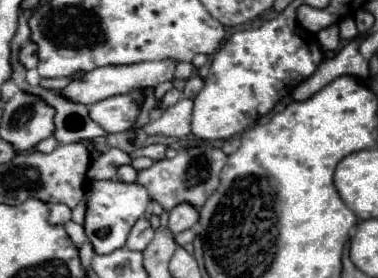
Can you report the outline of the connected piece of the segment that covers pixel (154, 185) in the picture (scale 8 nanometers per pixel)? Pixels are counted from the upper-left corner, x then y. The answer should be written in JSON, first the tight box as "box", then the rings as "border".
{"box":[137,146,227,210],"border":[[[213,146],[187,148],[177,152],[177,156],[171,160],[161,160],[161,162],[155,162],[151,168],[141,170],[137,174],[137,184],[145,186],[149,196],[157,200],[165,210],[171,210],[175,204],[181,204],[181,202],[189,202],[199,208],[217,190],[219,172],[225,166],[225,162],[227,162],[227,156],[223,154],[221,148],[213,148]]]}

